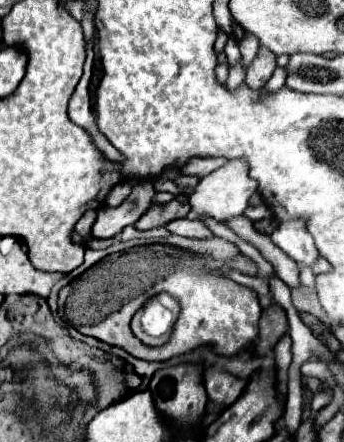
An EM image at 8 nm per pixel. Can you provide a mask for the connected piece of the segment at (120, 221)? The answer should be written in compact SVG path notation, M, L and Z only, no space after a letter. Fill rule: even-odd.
M140 182L132 188L130 196L118 206L110 208L104 206L98 210L98 220L92 226L92 236L94 238L114 238L118 236L126 226L134 224L150 206L156 190L152 182Z

